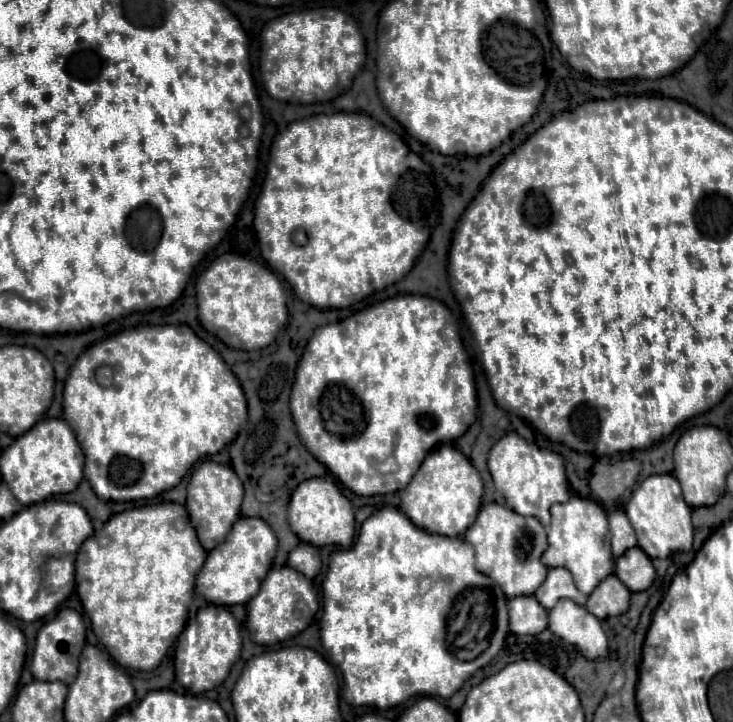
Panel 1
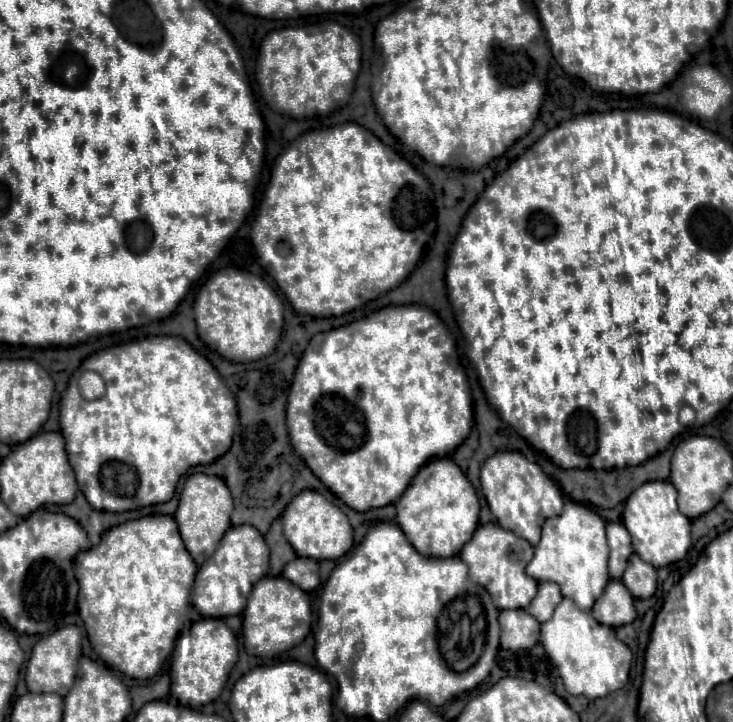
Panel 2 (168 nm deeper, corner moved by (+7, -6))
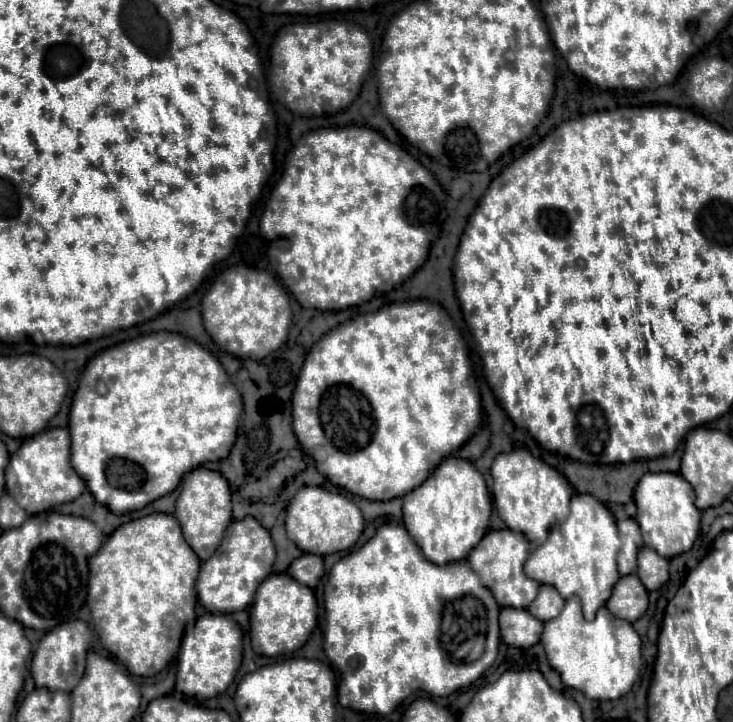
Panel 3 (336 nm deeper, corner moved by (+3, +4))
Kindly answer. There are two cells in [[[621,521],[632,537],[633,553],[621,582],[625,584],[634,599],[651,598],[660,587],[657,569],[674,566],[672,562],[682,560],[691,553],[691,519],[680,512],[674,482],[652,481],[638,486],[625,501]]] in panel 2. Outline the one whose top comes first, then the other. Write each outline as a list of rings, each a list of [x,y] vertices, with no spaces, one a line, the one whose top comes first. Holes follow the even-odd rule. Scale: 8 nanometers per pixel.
[[[652,481],[638,486],[625,501],[621,521],[632,537],[633,551],[653,568],[674,566],[672,562],[682,560],[691,553],[691,519],[680,512],[674,482]]]
[[[633,552],[632,556],[629,556],[621,582],[632,593],[634,599],[651,598],[660,587],[656,571],[657,568],[653,568],[650,563],[645,563],[640,556]]]

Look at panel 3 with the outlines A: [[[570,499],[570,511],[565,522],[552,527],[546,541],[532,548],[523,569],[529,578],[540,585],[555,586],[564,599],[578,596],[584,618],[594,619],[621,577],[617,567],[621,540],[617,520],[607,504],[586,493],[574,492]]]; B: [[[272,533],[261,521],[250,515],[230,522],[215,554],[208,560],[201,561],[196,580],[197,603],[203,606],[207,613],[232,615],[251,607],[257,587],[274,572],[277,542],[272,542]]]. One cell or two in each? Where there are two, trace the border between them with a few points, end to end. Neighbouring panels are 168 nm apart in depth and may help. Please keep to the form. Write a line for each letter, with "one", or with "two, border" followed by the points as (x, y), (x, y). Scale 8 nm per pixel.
A: one
B: one

